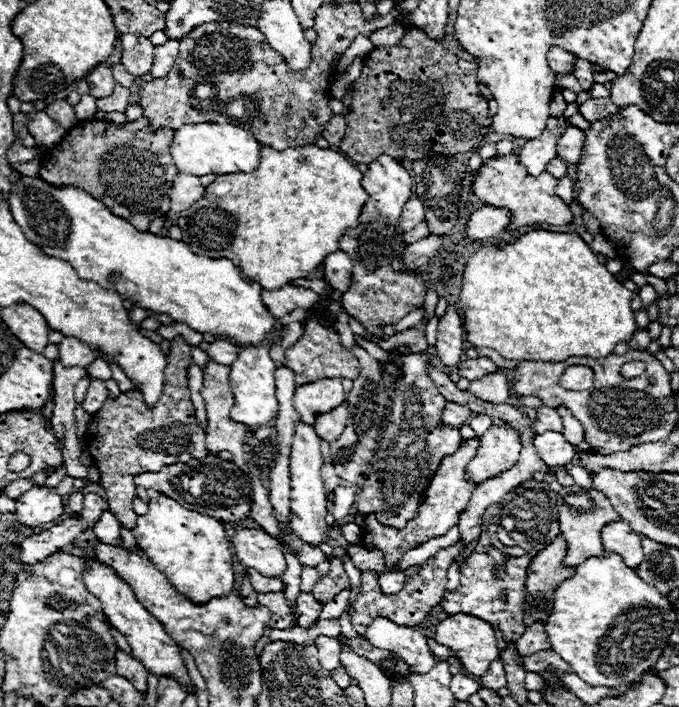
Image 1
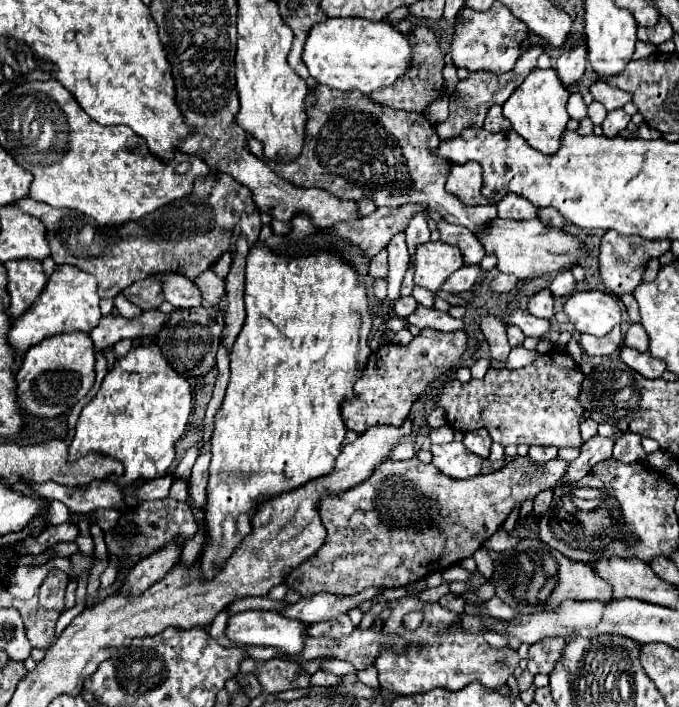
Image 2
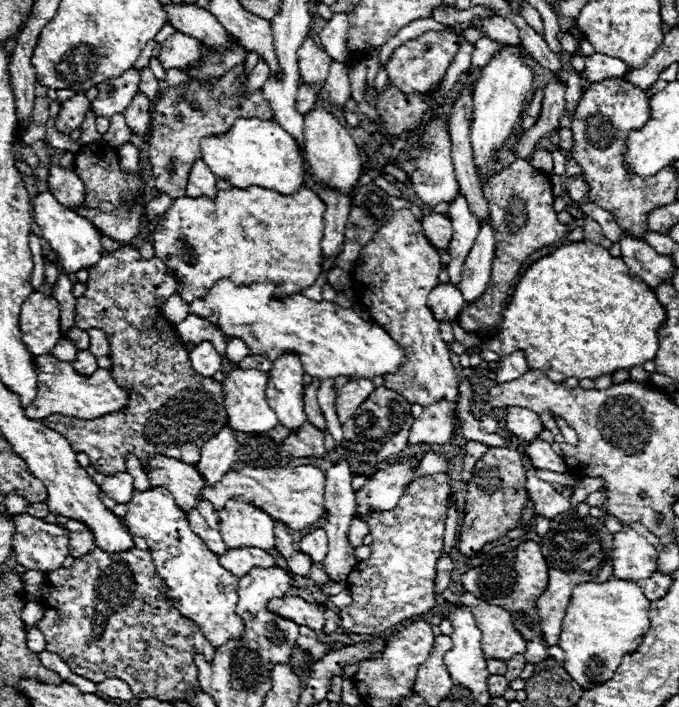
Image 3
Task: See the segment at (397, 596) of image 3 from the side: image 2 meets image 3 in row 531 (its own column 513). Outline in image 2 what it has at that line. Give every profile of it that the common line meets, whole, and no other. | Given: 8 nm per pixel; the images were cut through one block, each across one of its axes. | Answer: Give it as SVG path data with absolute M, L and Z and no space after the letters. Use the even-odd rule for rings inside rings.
M546 352L536 362L520 368L490 368L482 380L470 380L468 384L460 384L452 380L444 386L438 398L438 406L446 410L446 420L452 428L460 432L486 428L494 442L502 446L508 444L526 444L526 446L556 446L556 448L582 448L584 440L580 436L580 418L584 408L578 404L576 396L580 394L580 382L584 380L582 370L572 360L570 354L564 352Z

